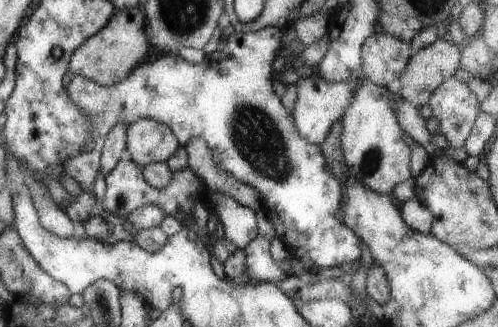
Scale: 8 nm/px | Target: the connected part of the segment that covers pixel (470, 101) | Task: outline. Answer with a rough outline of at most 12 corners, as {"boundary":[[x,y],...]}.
{"boundary":[[448,77],[426,105],[449,147],[481,112],[467,83]]}

